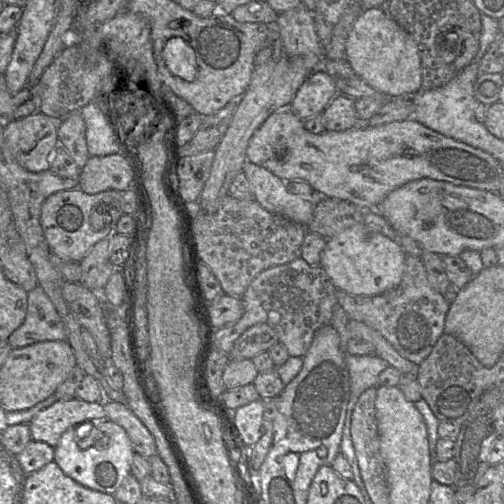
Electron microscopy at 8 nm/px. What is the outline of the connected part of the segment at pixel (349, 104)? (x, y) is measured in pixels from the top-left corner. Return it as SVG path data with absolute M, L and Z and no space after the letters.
M338 95L321 113L322 123L328 131L346 131L358 125L355 100L347 95Z

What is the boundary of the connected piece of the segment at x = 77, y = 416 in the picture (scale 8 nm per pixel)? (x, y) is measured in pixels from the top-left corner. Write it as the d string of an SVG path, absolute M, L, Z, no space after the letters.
M77 398L56 401L39 412L29 423L32 440L56 447L61 435L70 427L106 418L101 402Z

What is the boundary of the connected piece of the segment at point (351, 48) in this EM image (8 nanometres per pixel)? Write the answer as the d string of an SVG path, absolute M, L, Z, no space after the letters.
M380 7L364 11L355 20L346 41L347 61L369 86L391 97L411 97L422 89L421 58L413 36Z

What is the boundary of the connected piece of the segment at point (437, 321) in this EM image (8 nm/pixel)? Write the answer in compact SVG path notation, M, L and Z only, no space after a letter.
M409 255L405 264L401 282L387 292L357 296L337 290L336 297L349 319L363 322L377 330L403 358L419 366L445 332L445 318L450 303L431 286L420 257Z

